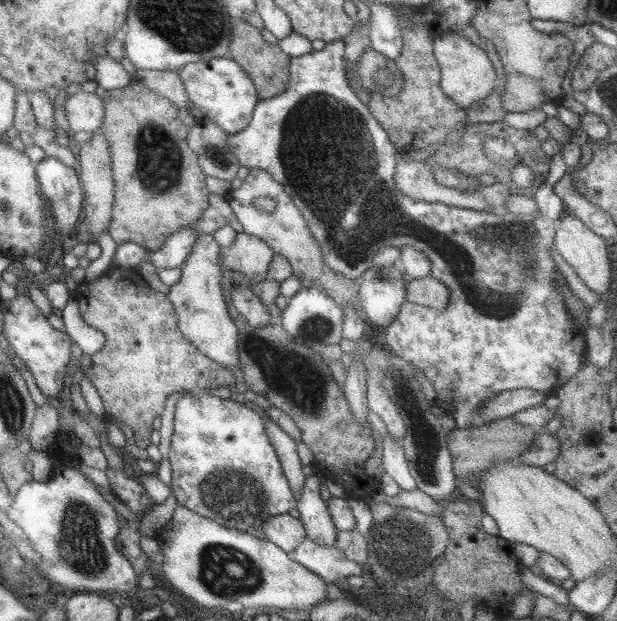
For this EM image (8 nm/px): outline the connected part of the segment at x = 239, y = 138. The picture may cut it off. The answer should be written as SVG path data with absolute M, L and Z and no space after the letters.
M337 40L325 44L321 51L312 50L310 53L300 57L290 57L287 89L273 97L259 99L255 104L249 124L243 130L227 136L227 143L235 149L235 156L237 161L239 161L239 165L263 170L273 180L283 186L283 190L287 192L295 207L301 212L303 219L306 221L307 229L309 229L312 237L317 242L321 251L322 263L328 269L331 269L333 273L343 275L349 281L358 281L365 273L365 270L372 267L371 256L382 247L395 246L401 249L403 246L411 246L424 253L424 257L427 257L431 265L429 275L447 286L447 305L445 305L445 309L439 311L439 309L429 309L423 307L423 305L415 305L405 300L401 304L395 319L384 329L384 348L419 368L419 371L431 382L436 393L437 404L442 404L443 406L445 401L447 401L447 407L445 408L452 414L455 427L471 428L485 424L485 421L481 421L479 408L481 408L481 404L485 400L495 396L497 392L527 388L533 389L533 391L551 391L554 393L557 387L561 387L565 381L569 381L571 375L577 373L581 363L585 361L586 337L586 331L581 331L581 328L573 322L573 318L565 312L565 304L563 304L561 292L555 290L555 282L553 281L555 281L555 271L558 270L549 253L549 247L553 243L554 231L557 228L556 221L566 212L562 199L552 190L552 186L568 169L563 162L561 150L551 156L545 182L542 185L537 185L533 192L533 198L537 207L539 207L539 212L533 214L533 216L517 215L509 212L503 215L495 215L483 210L463 209L449 207L448 205L443 205L443 203L427 203L427 201L413 200L411 197L399 193L399 189L395 185L396 153L394 145L389 141L388 133L370 115L368 107L356 97L354 84L347 81L343 60L344 46L345 43L342 40Z

